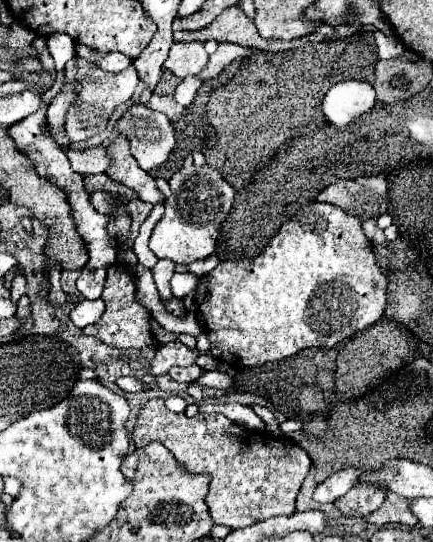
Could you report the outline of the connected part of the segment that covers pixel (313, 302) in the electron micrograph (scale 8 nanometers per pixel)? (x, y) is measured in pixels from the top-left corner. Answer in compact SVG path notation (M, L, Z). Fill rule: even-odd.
M310 201L306 205L302 205L288 221L282 223L282 227L278 229L278 233L266 243L266 247L262 249L260 255L248 259L230 259L230 261L220 261L216 265L216 269L212 269L208 273L208 285L206 285L206 297L202 299L202 303L198 305L198 311L204 317L204 331L210 339L210 355L216 357L218 361L226 363L226 365L244 365L244 367L254 367L254 365L262 365L266 361L278 361L284 357L290 357L306 347L334 347L336 343L340 343L346 337L352 337L354 333L364 331L366 327L374 325L386 307L386 277L380 273L376 259L374 259L374 249L372 243L366 239L364 231L362 231L362 223L344 213L340 207L334 207L330 203L318 203L318 201Z

